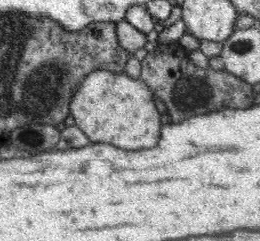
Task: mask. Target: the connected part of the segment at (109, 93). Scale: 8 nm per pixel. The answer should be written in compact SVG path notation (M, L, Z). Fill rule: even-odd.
M94 70L92 74L84 78L80 90L70 100L70 114L74 116L80 130L90 138L92 144L108 144L108 146L122 148L122 150L156 148L160 144L160 126L166 120L164 114L158 112L154 90L146 82L132 80L128 74L114 74L108 70Z

